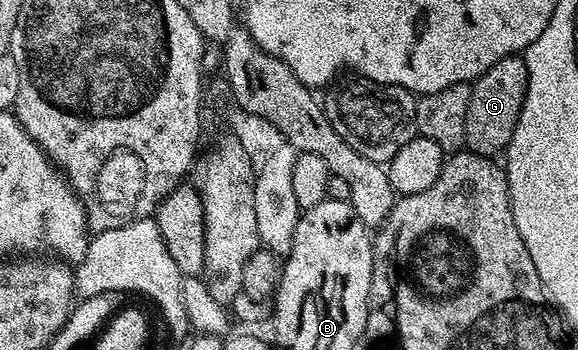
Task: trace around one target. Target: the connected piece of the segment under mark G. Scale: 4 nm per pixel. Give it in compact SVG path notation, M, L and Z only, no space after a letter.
M521 55L504 57L471 85L471 103L467 107L467 135L465 149L481 157L496 158L508 149L511 135L515 135L515 123L519 123L519 111L527 95L527 67Z

